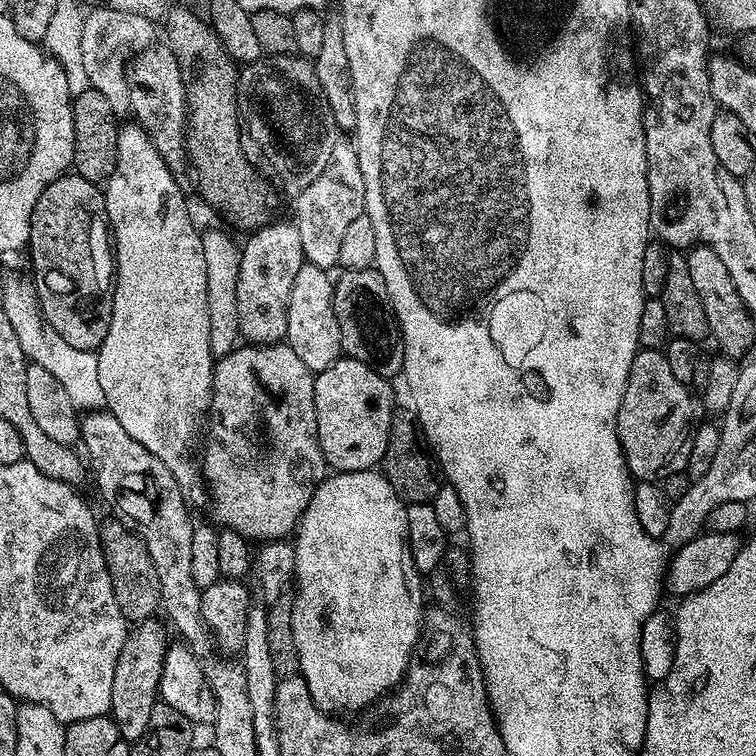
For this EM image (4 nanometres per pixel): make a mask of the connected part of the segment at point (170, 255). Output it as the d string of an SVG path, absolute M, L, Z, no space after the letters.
M136 122L131 124L123 125L120 128L118 134L118 154L116 155L116 169L111 178L106 182L106 187L103 189L104 201L106 202L106 211L108 211L108 222L110 225L110 236L114 241L114 259L116 262L116 287L112 289L112 313L110 314L110 330L106 330L106 338L100 343L98 351L95 353L97 358L97 380L101 384L102 394L105 395L105 402L107 411L114 414L114 418L118 418L118 422L122 422L122 430L126 430L126 434L130 434L130 438L134 438L134 442L138 442L142 446L146 446L146 450L150 450L150 454L154 454L154 458L158 458L158 462L162 462L166 466L166 470L170 470L170 474L174 474L174 482L178 482L178 486L181 491L184 492L184 501L189 506L195 506L195 504L205 503L206 500L206 485L201 472L198 467L198 460L192 455L197 452L201 447L200 444L200 431L205 431L206 425L210 420L210 409L212 406L212 370L214 367L214 357L211 352L211 308L208 305L208 290L207 290L207 270L206 270L206 258L203 257L203 242L201 240L201 233L196 230L195 226L192 225L192 220L188 217L188 208L184 205L184 196L180 193L180 188L176 185L177 177L168 169L166 162L158 154L158 150L152 145L151 139L148 137L144 129Z

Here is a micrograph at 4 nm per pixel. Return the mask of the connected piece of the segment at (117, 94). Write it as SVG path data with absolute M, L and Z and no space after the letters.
M97 6L85 13L81 37L82 54L78 57L78 64L82 66L82 72L88 80L87 85L102 93L117 114L130 110L131 88L127 79L126 63L155 44L158 38L156 27L144 15L103 6Z

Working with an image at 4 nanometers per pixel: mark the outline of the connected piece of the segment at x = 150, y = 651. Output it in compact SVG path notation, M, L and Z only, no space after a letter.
M153 618L137 623L129 631L122 646L122 654L118 654L118 666L114 666L114 690L110 715L118 726L122 738L129 742L140 740L147 734L150 726L150 710L154 710L160 695L162 662L166 662L170 637L168 637L169 629L167 627L164 629L158 621L159 619Z

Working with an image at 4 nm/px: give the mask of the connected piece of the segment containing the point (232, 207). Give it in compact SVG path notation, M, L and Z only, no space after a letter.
M173 7L166 17L168 23L167 47L178 58L186 73L188 86L187 163L196 171L196 184L208 204L225 212L240 228L255 230L269 223L268 200L260 192L248 188L248 164L240 157L236 144L228 140L228 128L238 124L232 112L232 94L238 89L238 68L220 44L216 33L188 8Z

